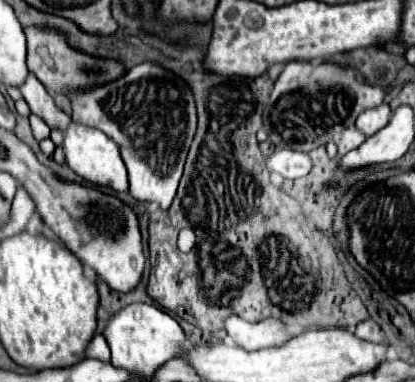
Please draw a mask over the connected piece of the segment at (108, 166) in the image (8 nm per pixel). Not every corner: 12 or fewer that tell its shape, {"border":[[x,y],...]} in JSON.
{"border":[[70,122],[66,164],[84,180],[128,190],[120,148]]}

